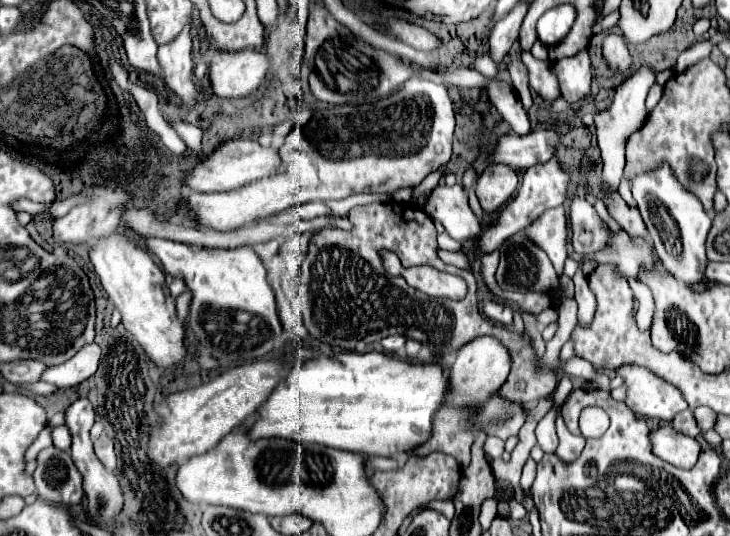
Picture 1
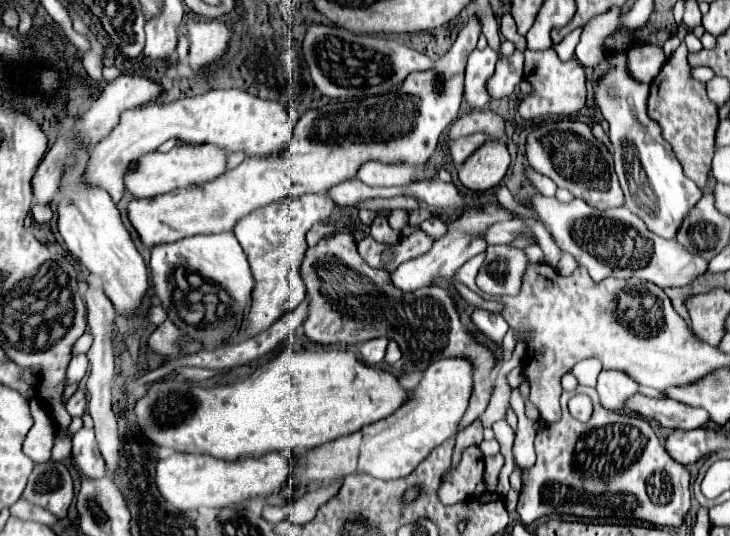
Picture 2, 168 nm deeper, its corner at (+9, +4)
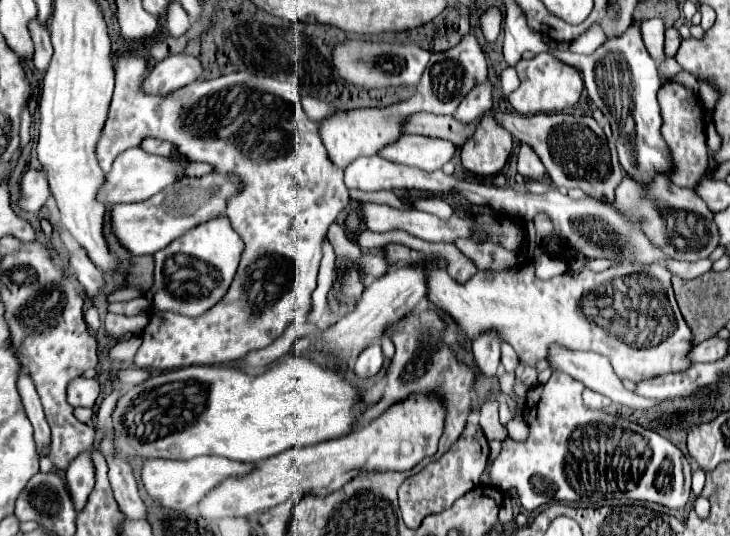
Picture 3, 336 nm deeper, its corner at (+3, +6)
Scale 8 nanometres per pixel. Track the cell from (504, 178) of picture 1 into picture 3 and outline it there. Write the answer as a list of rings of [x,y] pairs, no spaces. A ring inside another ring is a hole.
[[[484,115],[472,137],[460,147],[462,165],[476,175],[498,173],[512,153],[512,135],[496,123],[494,115]]]

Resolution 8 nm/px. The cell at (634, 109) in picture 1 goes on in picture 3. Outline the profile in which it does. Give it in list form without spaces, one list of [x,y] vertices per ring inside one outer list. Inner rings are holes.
[[[676,27],[666,29],[666,45],[664,45],[666,57],[674,57],[676,55],[676,51],[680,47],[680,41],[682,41],[682,37],[680,37],[680,33],[678,33]]]

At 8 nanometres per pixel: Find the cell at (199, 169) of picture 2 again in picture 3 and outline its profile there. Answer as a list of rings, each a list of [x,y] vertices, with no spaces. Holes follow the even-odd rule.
[[[132,147],[122,151],[114,163],[112,169],[104,175],[104,183],[96,195],[98,201],[106,203],[106,205],[116,205],[116,203],[138,203],[138,201],[146,201],[152,195],[156,195],[158,191],[162,191],[168,183],[176,183],[180,181],[182,175],[182,163],[180,159],[172,159],[172,157],[158,157],[158,155],[150,155],[140,147]]]

